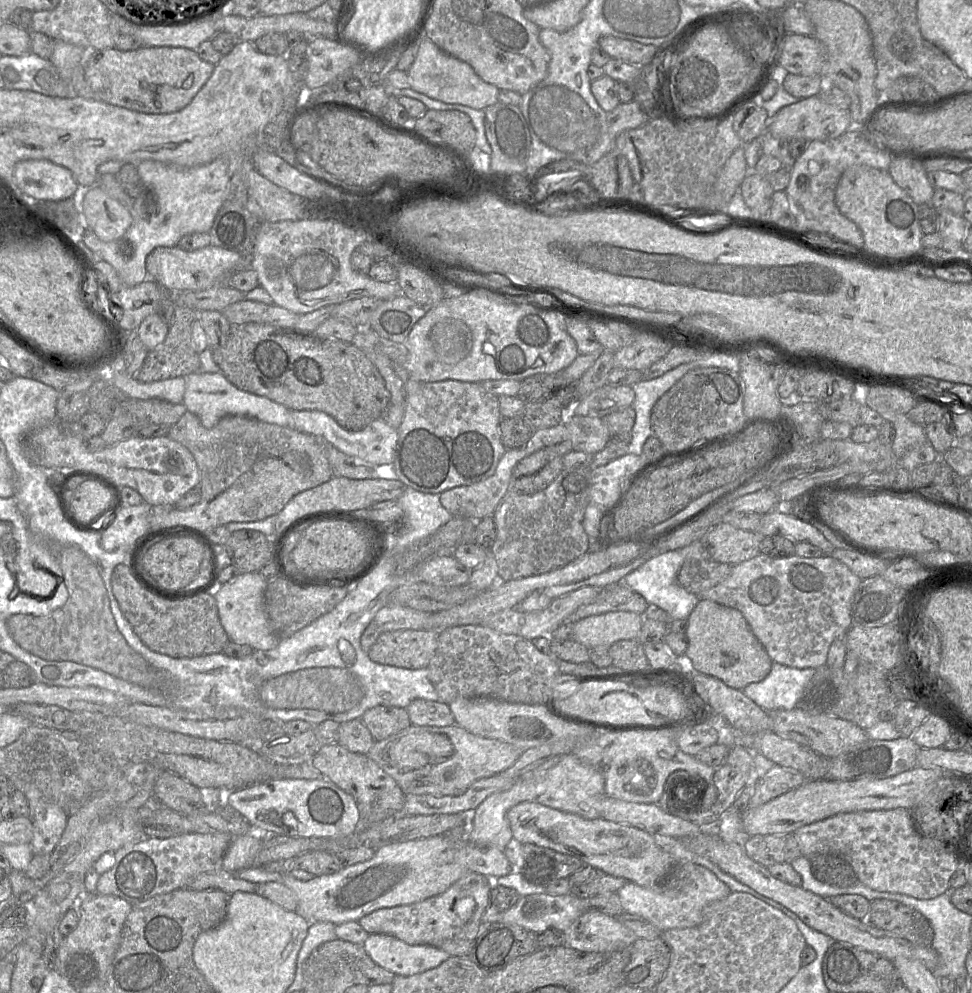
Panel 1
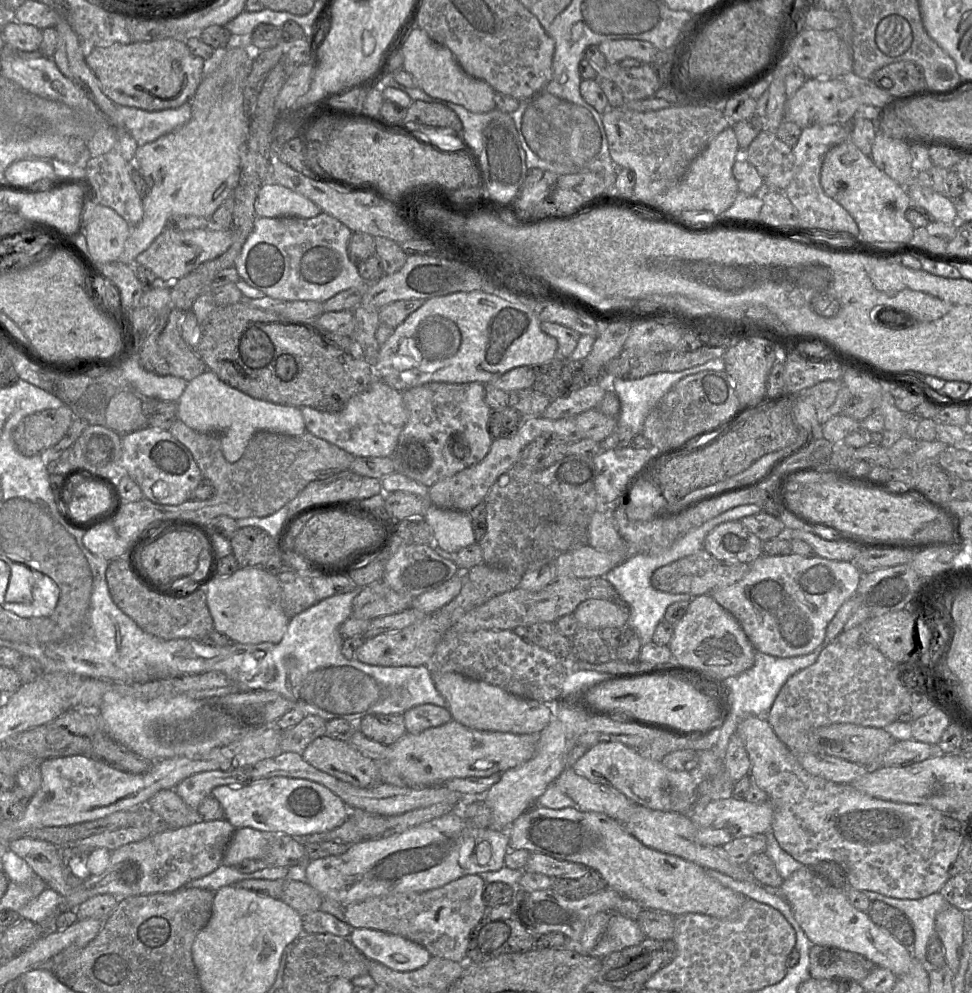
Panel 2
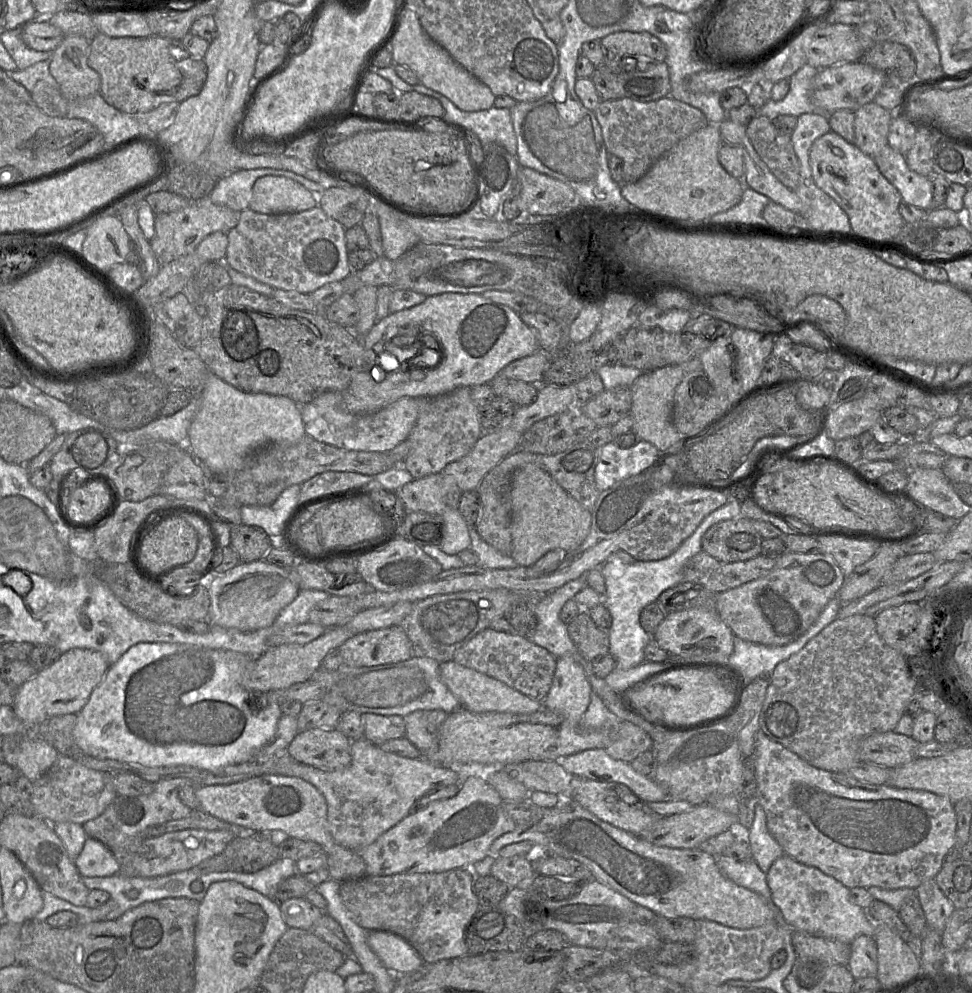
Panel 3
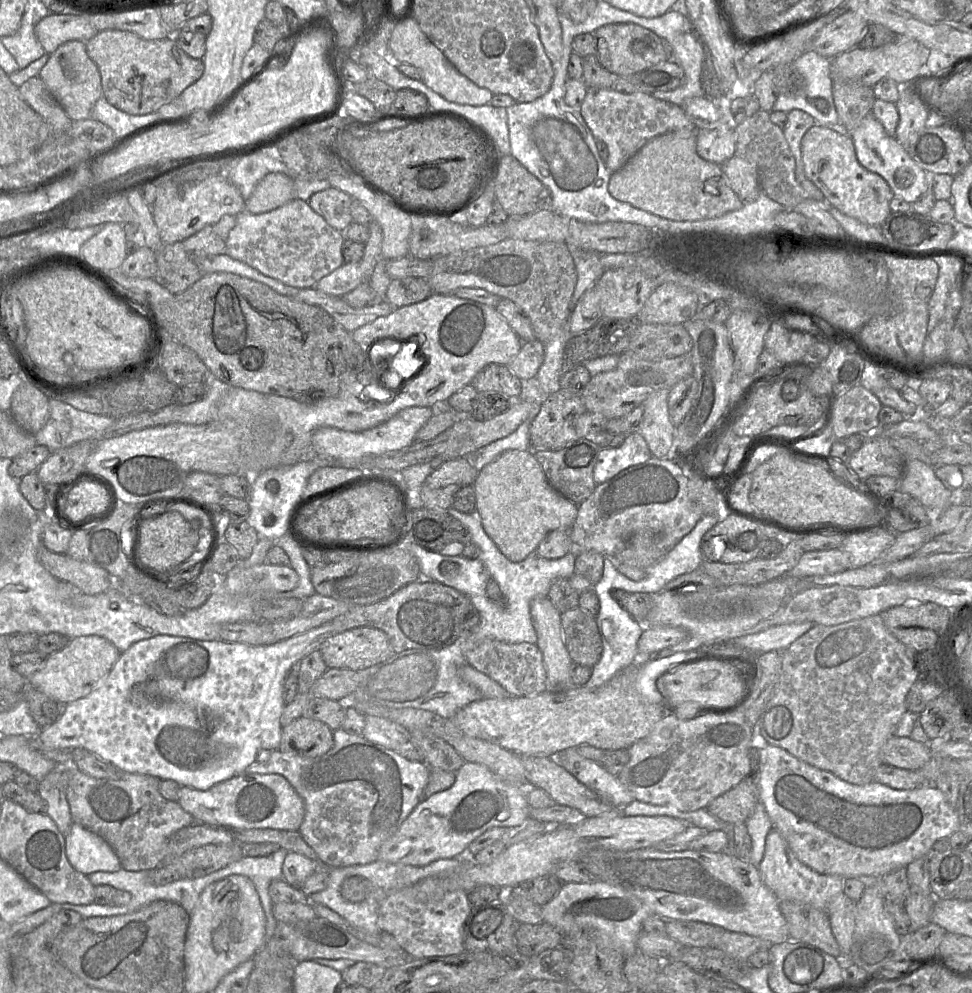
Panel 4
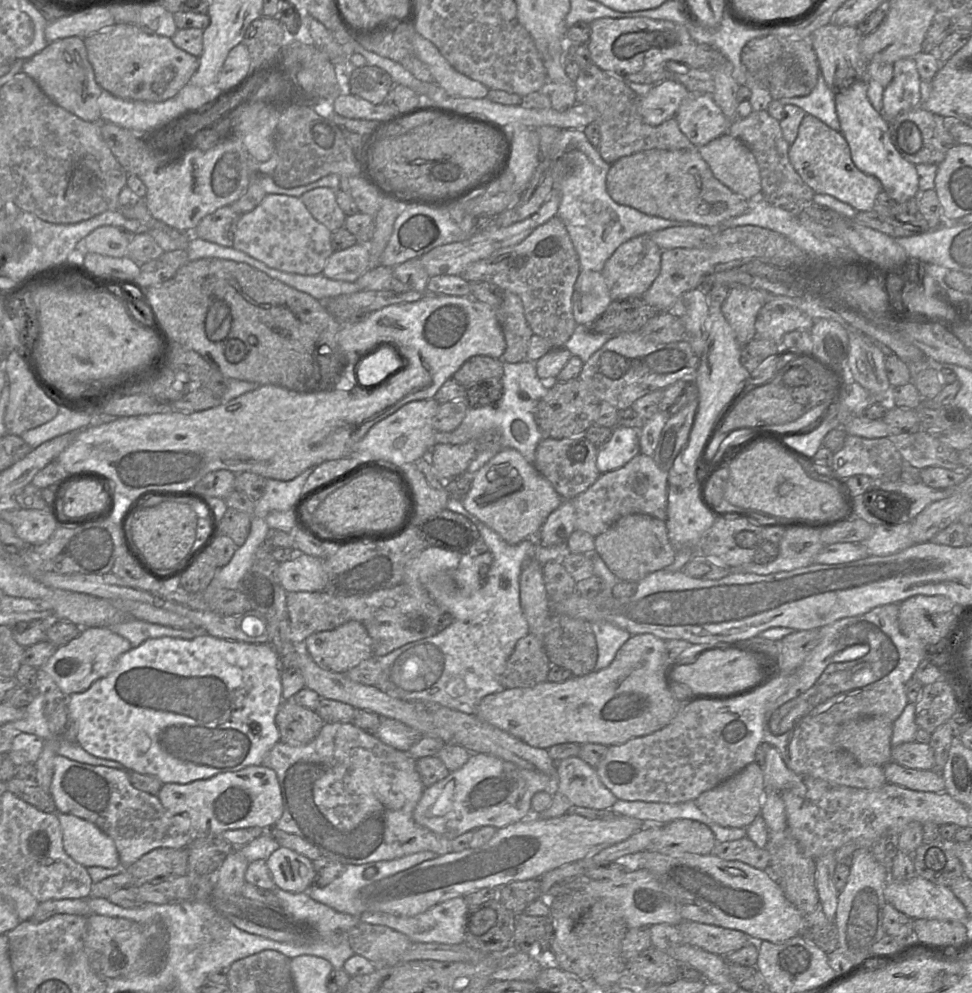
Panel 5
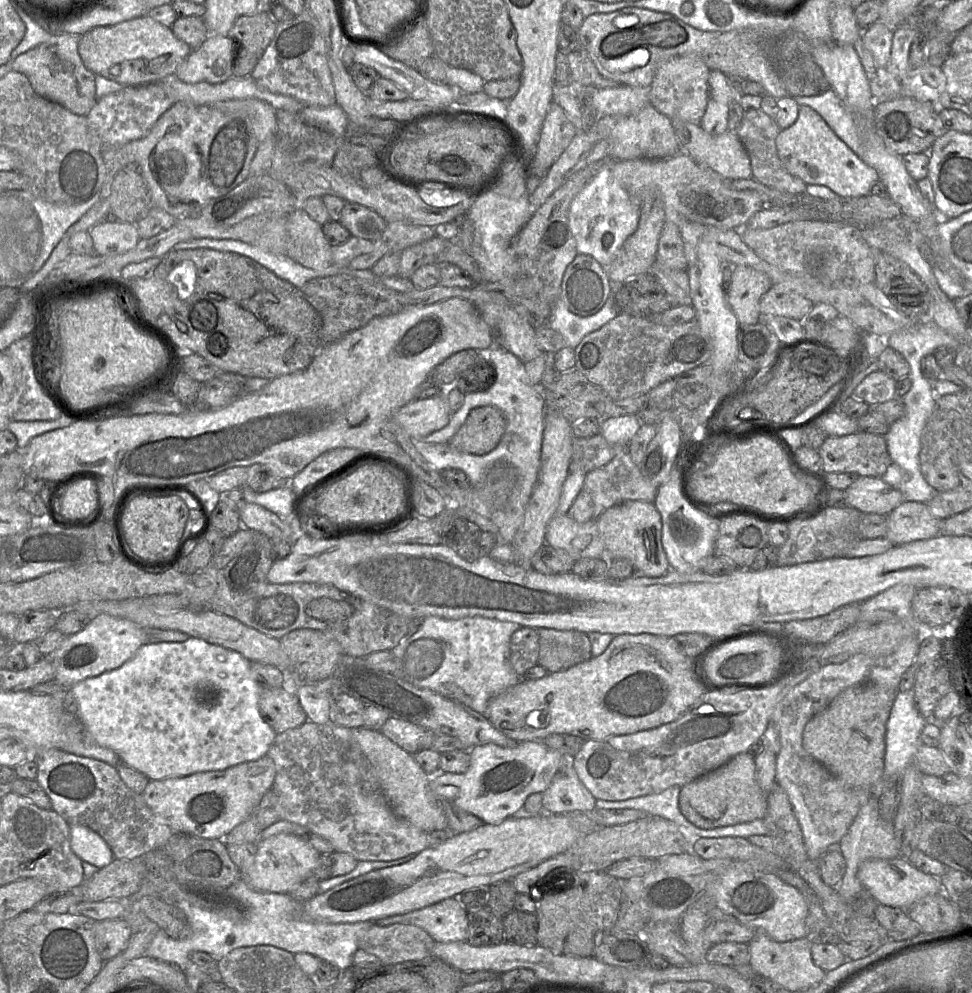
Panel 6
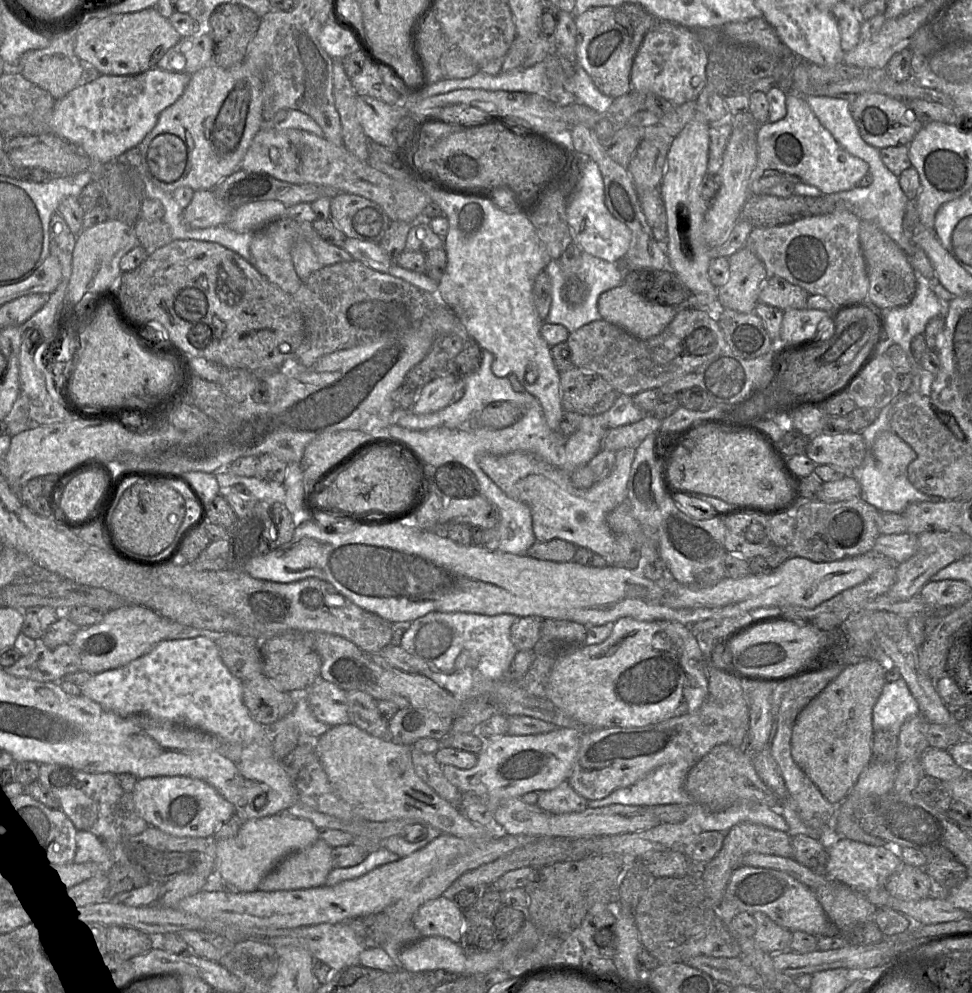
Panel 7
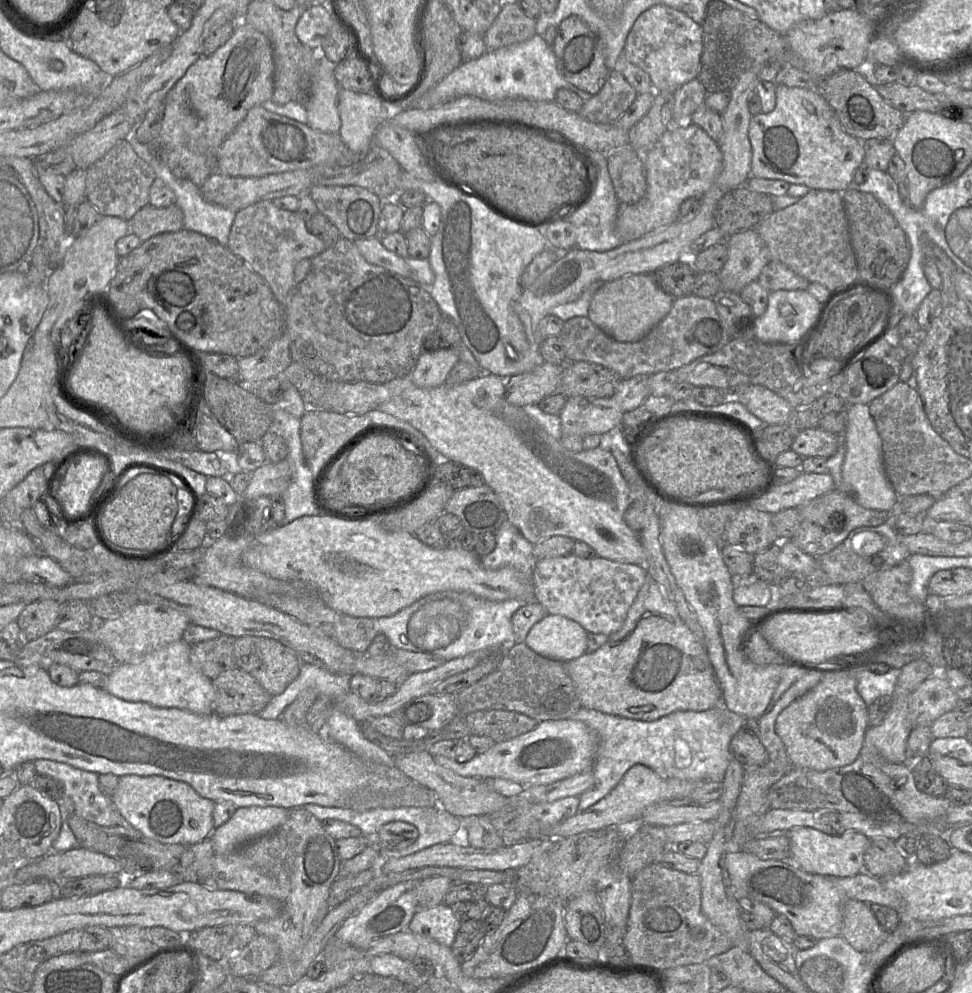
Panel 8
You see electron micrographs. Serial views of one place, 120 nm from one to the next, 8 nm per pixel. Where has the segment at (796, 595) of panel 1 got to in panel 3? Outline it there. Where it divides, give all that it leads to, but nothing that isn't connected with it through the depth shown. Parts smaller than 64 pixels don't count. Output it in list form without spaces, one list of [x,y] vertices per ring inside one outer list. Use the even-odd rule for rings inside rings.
[[[786,551],[779,557],[776,558],[775,566],[761,577],[744,583],[738,587],[720,592],[716,594],[716,611],[720,618],[730,627],[735,636],[758,644],[768,645],[768,646],[783,646],[794,642],[800,636],[802,636],[817,620],[823,609],[826,607],[828,602],[833,598],[837,597],[839,590],[844,584],[845,575],[839,565],[836,563],[835,559],[831,555],[817,553],[817,554],[806,554],[806,553],[796,553],[792,551]]]

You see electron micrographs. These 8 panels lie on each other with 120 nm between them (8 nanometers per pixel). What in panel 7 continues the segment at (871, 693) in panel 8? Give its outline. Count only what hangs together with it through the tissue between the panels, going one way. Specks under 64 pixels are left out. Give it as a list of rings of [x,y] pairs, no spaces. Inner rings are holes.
[[[902,677],[886,682],[873,708],[874,732],[888,731],[898,736],[901,726],[919,714],[920,707]]]

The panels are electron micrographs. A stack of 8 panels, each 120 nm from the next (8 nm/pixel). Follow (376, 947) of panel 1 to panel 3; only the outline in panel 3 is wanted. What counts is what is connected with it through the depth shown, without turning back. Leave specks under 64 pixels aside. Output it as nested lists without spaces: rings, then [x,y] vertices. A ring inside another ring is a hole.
[[[369,930],[368,945],[385,967],[396,975],[412,973],[424,964],[417,950],[395,933]]]

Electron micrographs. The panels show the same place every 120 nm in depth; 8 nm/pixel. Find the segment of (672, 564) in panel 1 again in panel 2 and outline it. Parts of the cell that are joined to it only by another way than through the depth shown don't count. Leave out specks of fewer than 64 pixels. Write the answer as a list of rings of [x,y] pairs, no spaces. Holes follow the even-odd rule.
[[[754,504],[740,505],[719,514],[708,520],[701,526],[692,529],[680,537],[670,548],[660,554],[636,553],[625,562],[611,569],[604,576],[616,589],[620,599],[629,609],[629,619],[627,628],[633,630],[639,637],[643,645],[652,642],[652,637],[657,624],[664,619],[667,607],[678,601],[690,602],[693,597],[689,594],[672,594],[663,591],[663,579],[673,576],[673,572],[664,572],[665,566],[674,561],[692,555],[703,549],[703,543],[707,534],[717,525],[731,520],[741,520],[742,518],[754,515],[762,511],[762,508]]]

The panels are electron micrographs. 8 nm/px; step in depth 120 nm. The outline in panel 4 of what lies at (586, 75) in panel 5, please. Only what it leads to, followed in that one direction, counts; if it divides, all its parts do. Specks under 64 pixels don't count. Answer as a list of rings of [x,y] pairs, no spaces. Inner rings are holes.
[[[589,87],[580,112],[594,138],[607,145],[609,157],[605,164],[611,172],[619,170],[654,137],[680,129],[697,129],[681,106],[641,92],[622,93]]]

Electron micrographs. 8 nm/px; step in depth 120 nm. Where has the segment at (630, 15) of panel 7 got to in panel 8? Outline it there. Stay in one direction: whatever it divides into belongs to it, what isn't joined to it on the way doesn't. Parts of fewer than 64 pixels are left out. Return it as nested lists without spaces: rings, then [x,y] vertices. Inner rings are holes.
[[[578,16],[564,19],[551,48],[559,72],[569,83],[591,95],[602,89],[610,72],[605,63],[603,43],[599,33],[593,31],[584,20]]]

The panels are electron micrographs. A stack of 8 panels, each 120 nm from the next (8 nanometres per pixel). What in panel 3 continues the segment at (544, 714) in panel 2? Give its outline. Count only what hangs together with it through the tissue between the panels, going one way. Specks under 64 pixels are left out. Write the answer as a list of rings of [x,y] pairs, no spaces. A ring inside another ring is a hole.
[[[454,661],[440,663],[441,681],[460,701],[462,708],[474,712],[503,712],[513,714],[533,714],[543,708],[543,703],[532,699],[503,682],[486,676],[476,670],[464,667]]]

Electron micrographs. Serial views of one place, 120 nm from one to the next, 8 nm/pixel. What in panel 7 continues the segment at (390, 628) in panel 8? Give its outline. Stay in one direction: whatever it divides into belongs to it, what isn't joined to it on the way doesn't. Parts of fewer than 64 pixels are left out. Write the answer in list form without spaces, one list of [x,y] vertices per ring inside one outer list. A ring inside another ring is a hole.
[[[431,612],[412,621],[399,645],[417,660],[417,673],[434,681],[463,702],[494,690],[495,684],[509,672],[517,653],[510,635],[511,626],[519,617],[512,614],[487,616],[466,612]]]

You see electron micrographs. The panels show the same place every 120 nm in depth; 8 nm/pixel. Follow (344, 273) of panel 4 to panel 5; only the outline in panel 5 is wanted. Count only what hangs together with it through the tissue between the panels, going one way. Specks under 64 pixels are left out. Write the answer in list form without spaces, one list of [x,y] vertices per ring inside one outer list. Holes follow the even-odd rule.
[[[369,243],[357,244],[333,252],[326,262],[322,274],[332,280],[355,282],[369,269]]]

